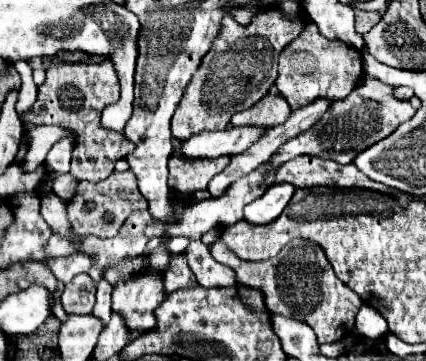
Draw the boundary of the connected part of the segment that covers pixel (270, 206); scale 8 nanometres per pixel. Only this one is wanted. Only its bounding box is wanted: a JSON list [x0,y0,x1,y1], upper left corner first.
[245,184,295,226]

